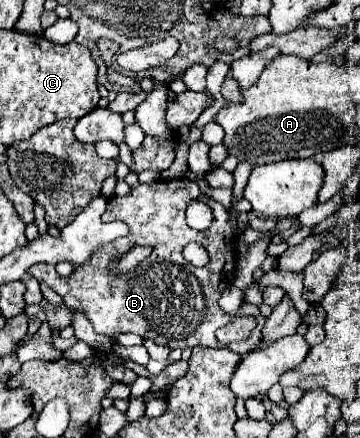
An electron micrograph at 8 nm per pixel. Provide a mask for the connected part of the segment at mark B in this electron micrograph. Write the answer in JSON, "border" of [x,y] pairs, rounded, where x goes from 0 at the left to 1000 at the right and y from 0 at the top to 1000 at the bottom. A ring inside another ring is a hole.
{"border":[[[500,406],[500,411],[439,411],[439,416],[422,416],[422,420],[389,420],[389,425],[372,425],[361,434],[361,443],[350,443],[350,447],[311,447],[300,457],[294,484],[283,489],[283,502],[289,507],[317,507],[317,502],[350,507],[361,516],[361,539],[328,543],[311,557],[294,557],[289,566],[272,566],[250,584],[244,603],[228,603],[222,612],[211,612],[189,635],[161,630],[161,621],[139,603],[100,603],[78,616],[78,626],[94,630],[106,644],[128,644],[128,648],[150,644],[150,667],[172,676],[178,694],[206,712],[228,712],[256,735],[261,758],[272,758],[272,763],[322,767],[333,758],[367,758],[367,763],[383,763],[394,772],[422,772],[433,785],[461,790],[472,799],[478,795],[511,799],[511,795],[539,795],[539,790],[611,795],[611,781],[600,776],[594,758],[656,726],[656,721],[639,721],[639,717],[617,712],[611,699],[606,699],[611,658],[622,667],[622,658],[633,658],[633,644],[644,648],[650,612],[656,612],[656,534],[633,511],[639,507],[633,479],[611,461],[572,452],[533,411]],[[533,457],[556,457],[556,461],[578,466],[594,484],[589,516],[572,521],[567,530],[539,525],[517,511],[511,484],[517,484],[522,461],[533,461]],[[528,553],[558,555],[572,566],[578,589],[583,589],[578,607],[544,612],[544,607],[533,607],[511,594],[506,580],[511,562],[528,557]],[[367,562],[428,562],[428,571],[411,589],[400,589],[383,603],[383,621],[367,616],[367,621],[350,621],[350,626],[333,626],[333,630],[311,626],[306,621],[311,584],[344,580]]]}

